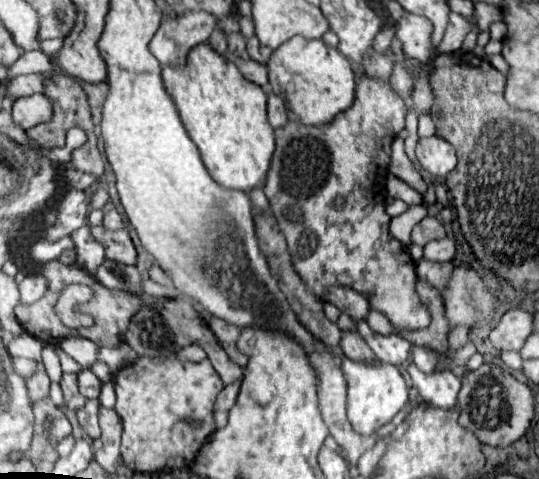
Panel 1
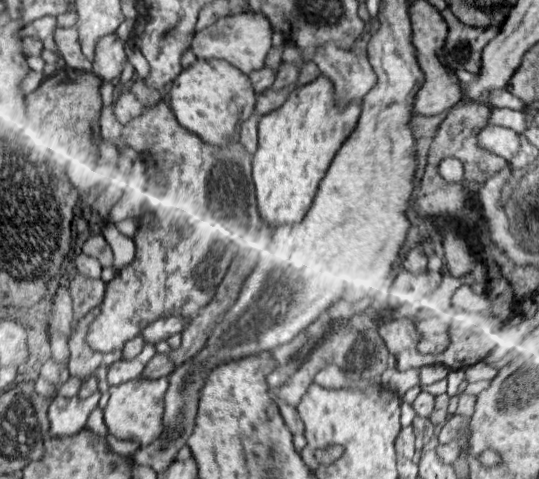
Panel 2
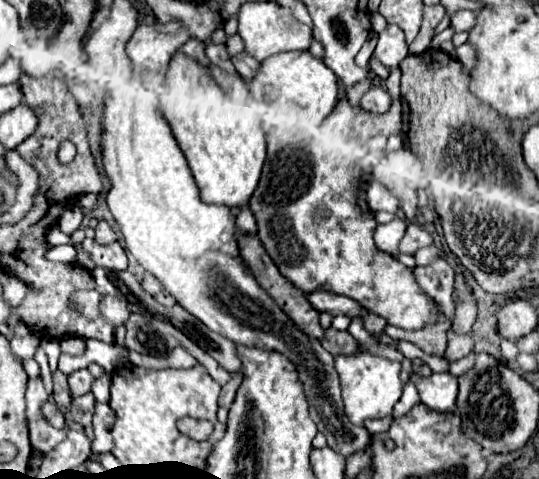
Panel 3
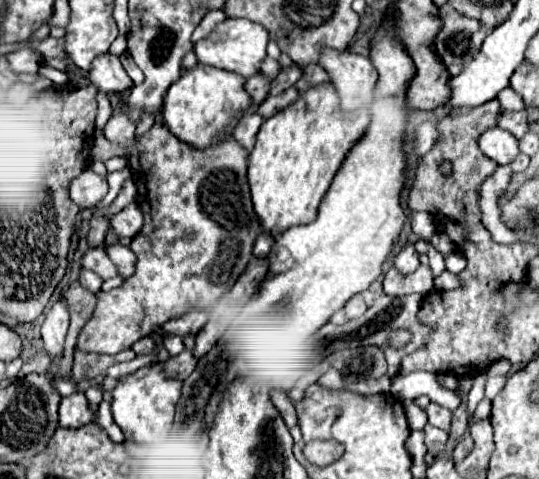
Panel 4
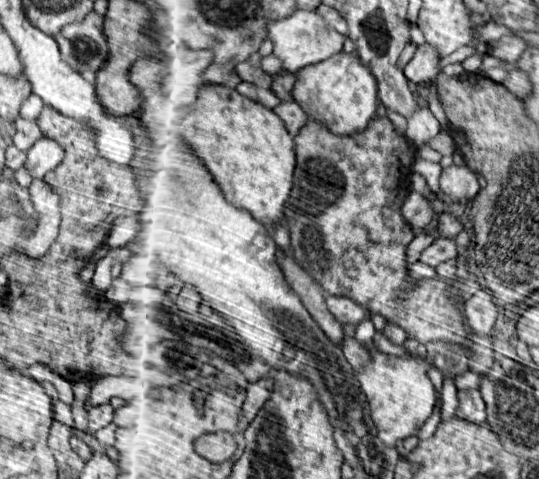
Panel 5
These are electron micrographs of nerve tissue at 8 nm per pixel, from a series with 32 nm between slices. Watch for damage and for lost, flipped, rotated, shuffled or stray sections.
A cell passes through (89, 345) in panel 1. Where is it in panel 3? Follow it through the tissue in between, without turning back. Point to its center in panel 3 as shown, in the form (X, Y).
(73, 345)

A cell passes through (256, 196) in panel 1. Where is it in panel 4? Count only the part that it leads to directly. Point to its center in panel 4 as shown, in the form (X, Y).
(263, 244)

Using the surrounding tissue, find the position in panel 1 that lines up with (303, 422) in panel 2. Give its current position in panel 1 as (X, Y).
(217, 395)

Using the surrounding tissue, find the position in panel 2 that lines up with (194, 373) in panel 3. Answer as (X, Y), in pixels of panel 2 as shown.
(320, 393)

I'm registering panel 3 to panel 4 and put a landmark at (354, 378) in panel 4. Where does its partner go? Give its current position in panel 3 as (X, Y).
(158, 354)

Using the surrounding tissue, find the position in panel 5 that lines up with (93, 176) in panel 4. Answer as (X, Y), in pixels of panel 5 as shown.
(454, 167)

